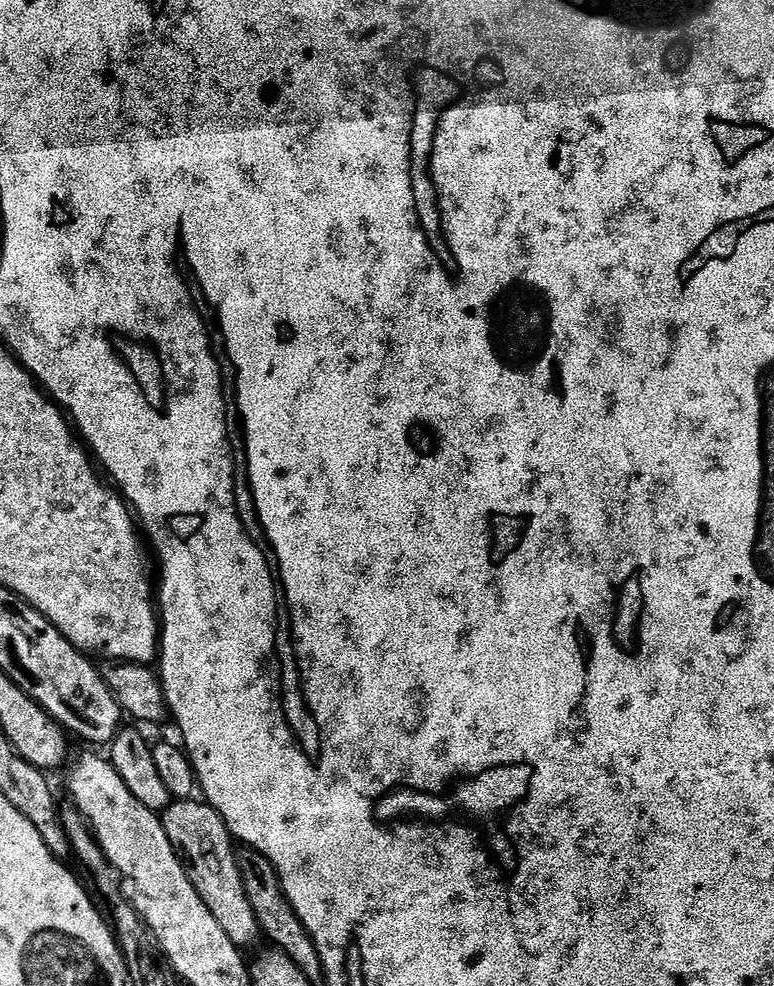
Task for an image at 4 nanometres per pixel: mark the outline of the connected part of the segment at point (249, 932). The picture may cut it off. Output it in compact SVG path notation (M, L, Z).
M196 798L173 800L164 809L162 819L166 834L184 864L194 890L198 890L210 914L214 914L218 926L222 926L222 930L226 930L228 937L238 946L254 943L256 936L261 935L260 923L246 898L241 874L236 866L237 849L232 848L234 837L224 819L208 803Z

